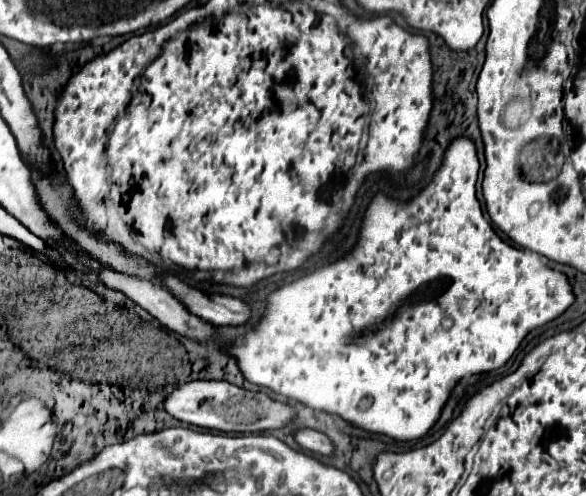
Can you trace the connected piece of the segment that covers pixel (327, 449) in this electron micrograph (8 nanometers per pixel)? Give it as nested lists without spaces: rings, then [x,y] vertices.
[[[301,429],[301,431],[297,431],[295,439],[307,451],[327,455],[327,457],[335,453],[335,445],[325,433],[319,433],[319,431],[313,431],[313,429]]]

